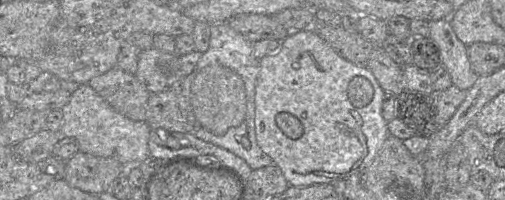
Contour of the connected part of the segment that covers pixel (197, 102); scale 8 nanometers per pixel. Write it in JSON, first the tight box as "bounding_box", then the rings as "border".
{"bounding_box":[182,23,273,169],"border":[[[227,23],[210,25],[210,42],[193,71],[182,80],[182,112],[188,123],[188,133],[222,147],[247,162],[253,169],[273,164],[273,160],[259,147],[255,133],[255,93],[260,71],[254,56],[253,43],[237,33]]]}

